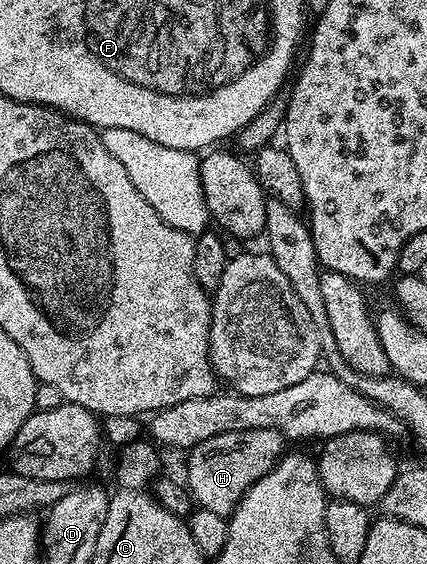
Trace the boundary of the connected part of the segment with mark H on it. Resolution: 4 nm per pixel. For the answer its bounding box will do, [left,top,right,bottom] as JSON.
[183,428,287,518]

